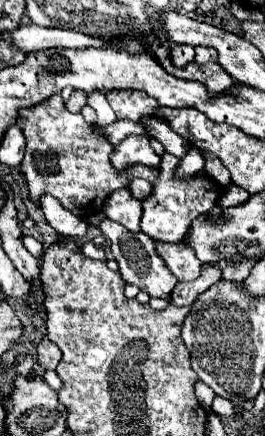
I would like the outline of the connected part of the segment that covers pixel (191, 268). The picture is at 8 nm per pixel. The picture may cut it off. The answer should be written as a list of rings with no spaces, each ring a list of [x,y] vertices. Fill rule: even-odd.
[[[158,243],[156,251],[178,281],[194,281],[200,275],[202,263],[196,259],[190,247],[182,247],[182,243],[180,245]]]

